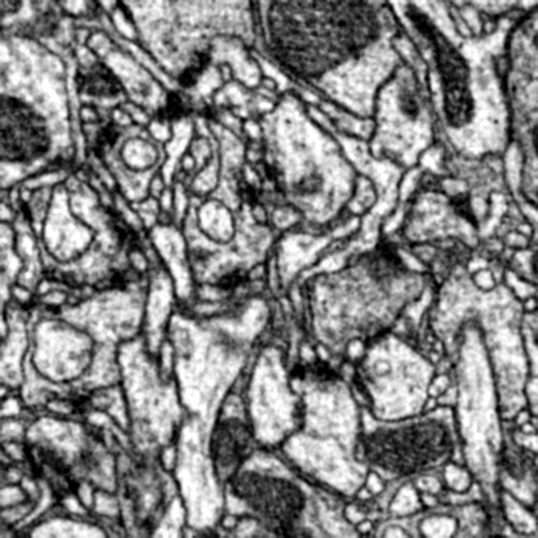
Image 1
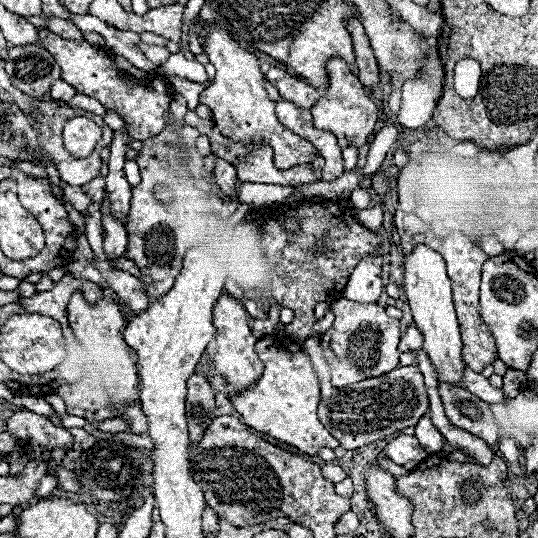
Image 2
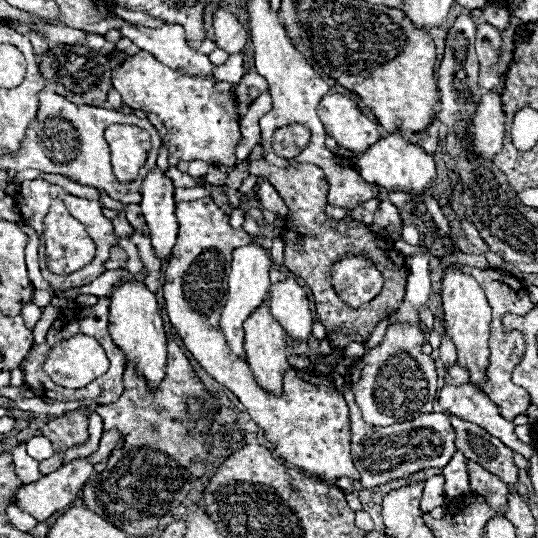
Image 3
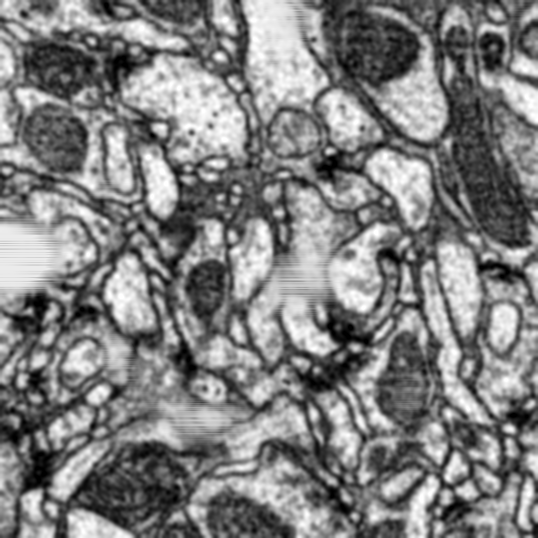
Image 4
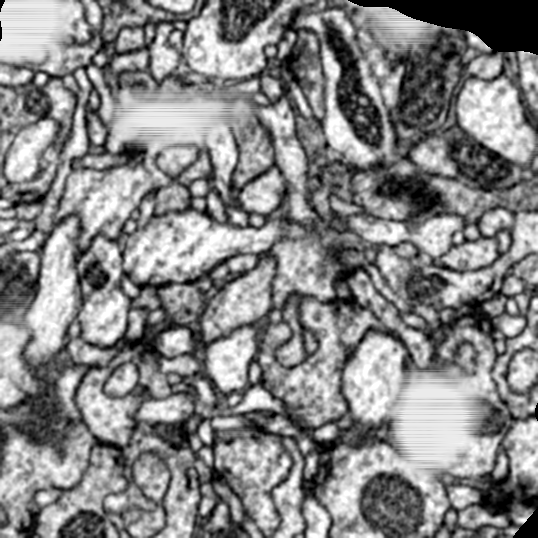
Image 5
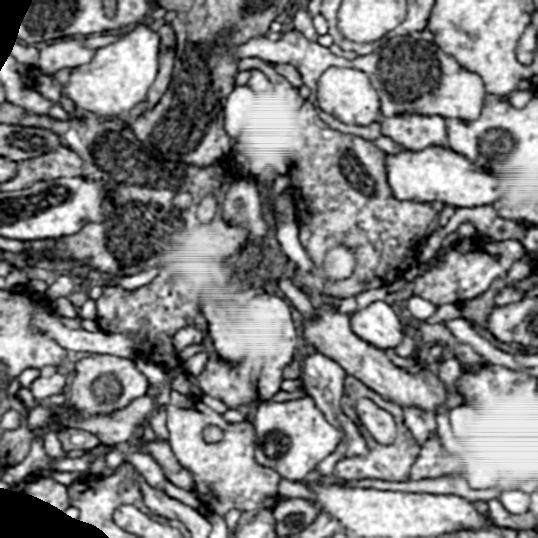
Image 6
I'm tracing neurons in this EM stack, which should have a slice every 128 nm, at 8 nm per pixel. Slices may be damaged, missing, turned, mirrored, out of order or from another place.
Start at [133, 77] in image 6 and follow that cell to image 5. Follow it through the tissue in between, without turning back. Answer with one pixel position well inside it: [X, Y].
[491, 111]

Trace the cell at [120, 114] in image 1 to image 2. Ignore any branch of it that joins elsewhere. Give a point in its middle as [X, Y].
[90, 105]

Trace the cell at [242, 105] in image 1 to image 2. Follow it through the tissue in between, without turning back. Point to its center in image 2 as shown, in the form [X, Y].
[158, 56]

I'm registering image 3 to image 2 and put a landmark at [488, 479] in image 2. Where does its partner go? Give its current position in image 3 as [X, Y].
[512, 527]

